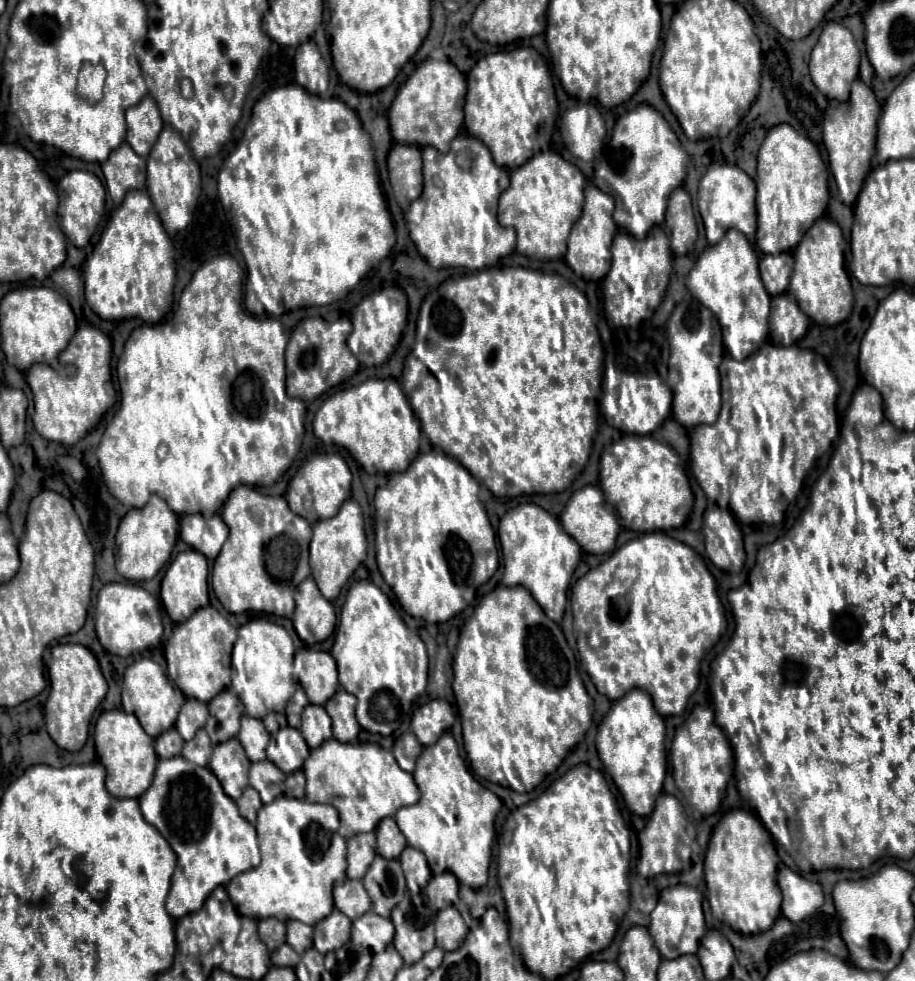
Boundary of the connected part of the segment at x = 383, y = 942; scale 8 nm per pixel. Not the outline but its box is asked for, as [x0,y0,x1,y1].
[351,911,393,953]

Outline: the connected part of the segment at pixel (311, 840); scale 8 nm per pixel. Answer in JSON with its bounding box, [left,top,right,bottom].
[227,795,347,925]

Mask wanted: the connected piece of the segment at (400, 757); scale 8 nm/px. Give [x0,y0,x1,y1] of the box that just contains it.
[393,731,423,773]

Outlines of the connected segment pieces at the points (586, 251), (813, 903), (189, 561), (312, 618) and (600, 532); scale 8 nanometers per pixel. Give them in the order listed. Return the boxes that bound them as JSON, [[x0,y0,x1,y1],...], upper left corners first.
[[567,185,617,281],[777,865,823,921],[161,551,209,623],[293,577,335,645],[559,485,619,555]]

